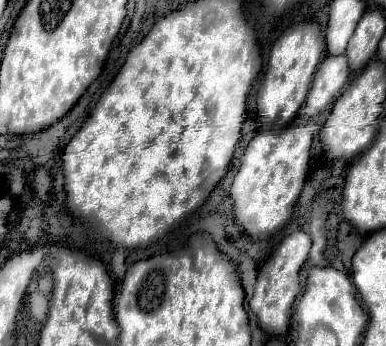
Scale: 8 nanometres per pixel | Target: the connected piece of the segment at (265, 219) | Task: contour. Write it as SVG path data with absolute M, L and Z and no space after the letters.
M295 120L281 130L259 130L247 144L241 166L231 184L231 200L235 208L235 220L249 236L271 236L289 220L305 184L313 134L315 122Z

